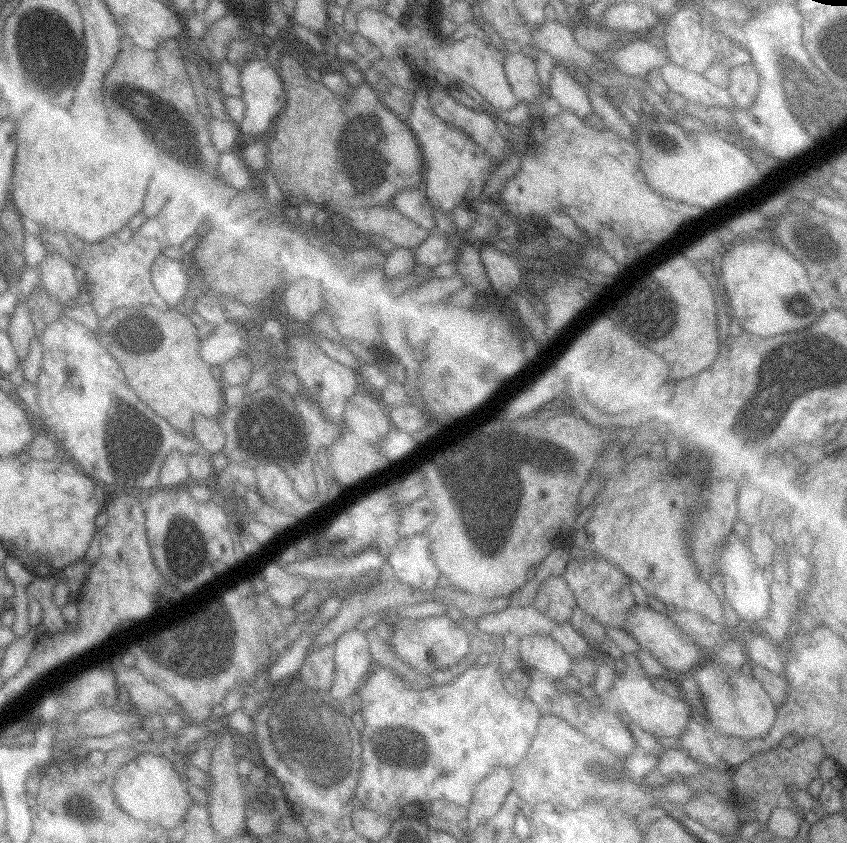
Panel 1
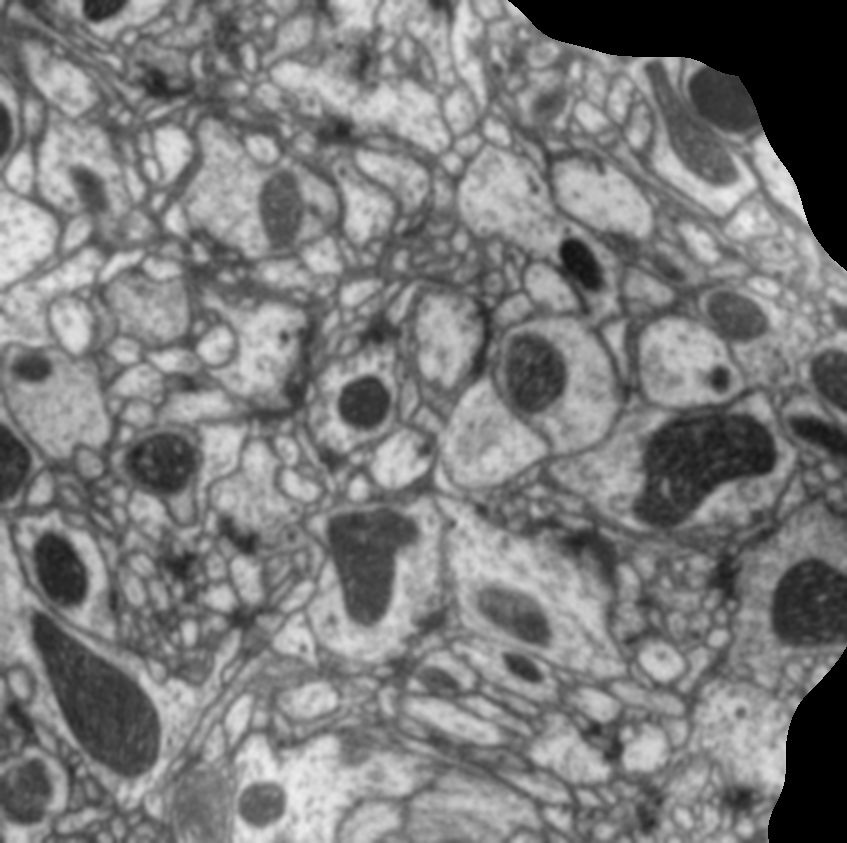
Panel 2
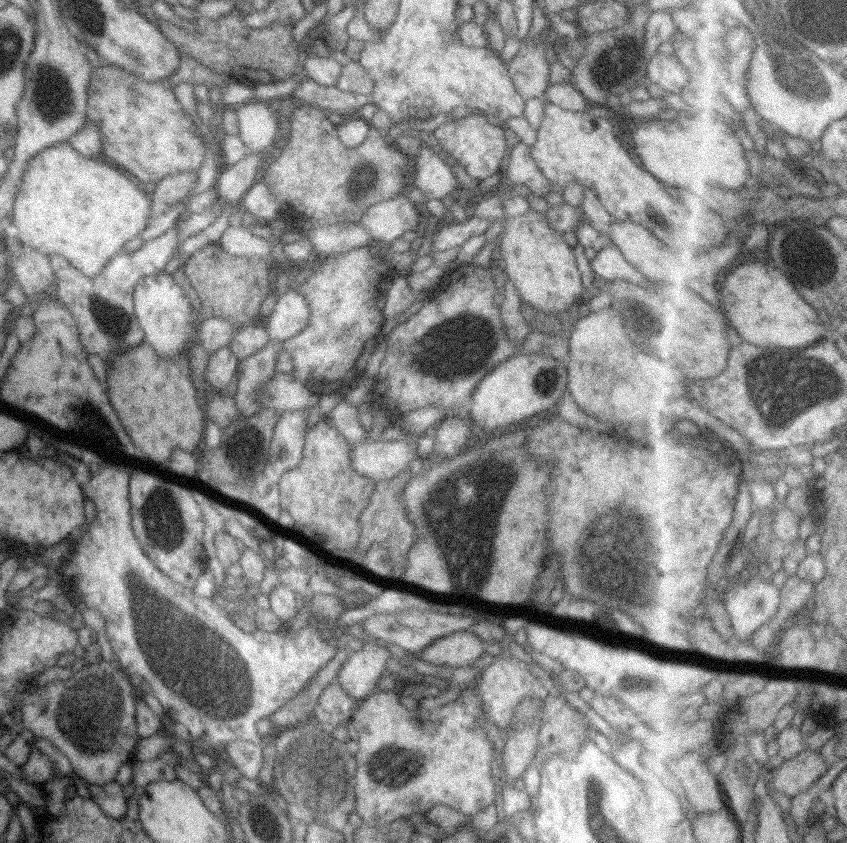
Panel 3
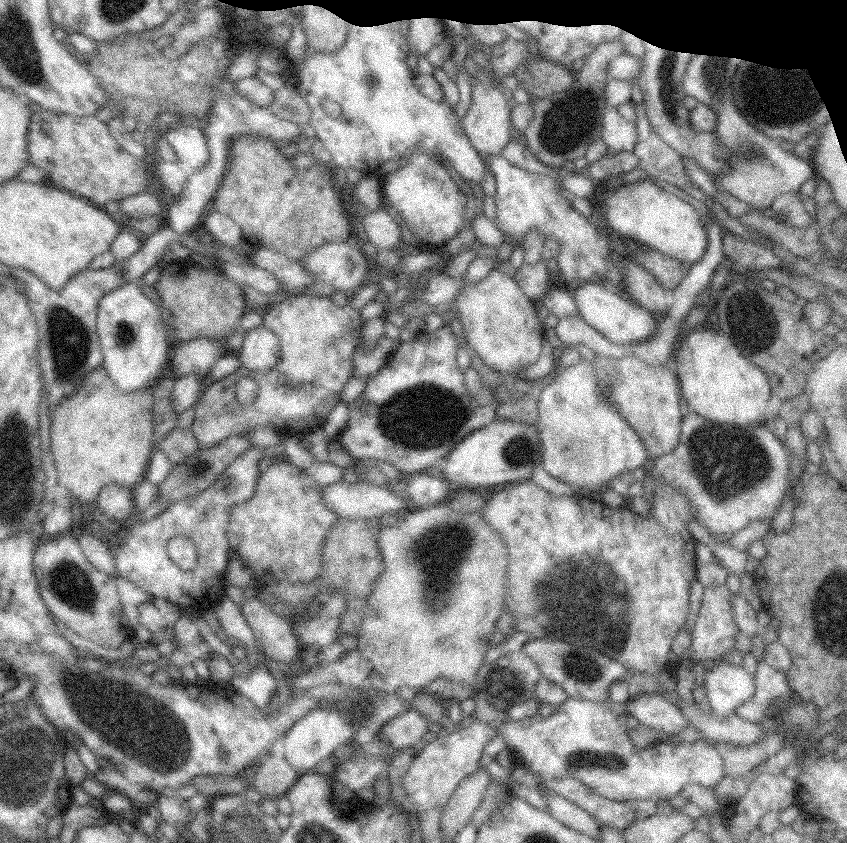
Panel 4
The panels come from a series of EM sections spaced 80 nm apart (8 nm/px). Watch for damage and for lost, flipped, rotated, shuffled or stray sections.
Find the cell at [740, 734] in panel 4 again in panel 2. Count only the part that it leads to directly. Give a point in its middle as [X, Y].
[630, 693]

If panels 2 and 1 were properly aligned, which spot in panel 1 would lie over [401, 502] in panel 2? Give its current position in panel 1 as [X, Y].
[527, 422]

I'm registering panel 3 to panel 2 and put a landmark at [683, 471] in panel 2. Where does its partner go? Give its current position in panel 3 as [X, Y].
[781, 399]

